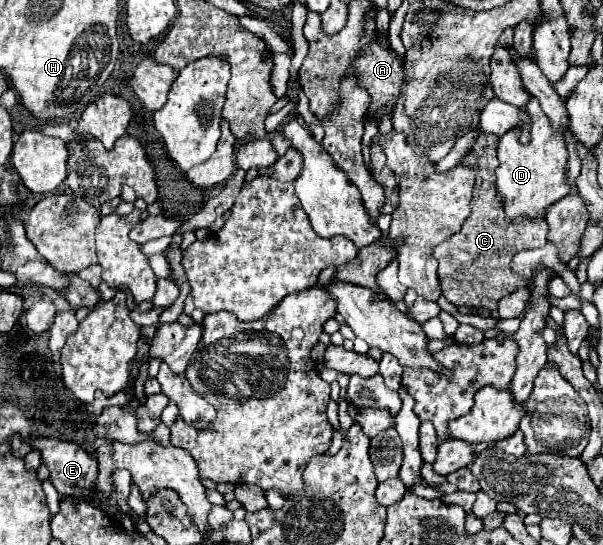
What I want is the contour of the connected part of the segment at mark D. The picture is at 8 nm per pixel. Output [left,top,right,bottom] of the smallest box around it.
[495,95,569,219]

